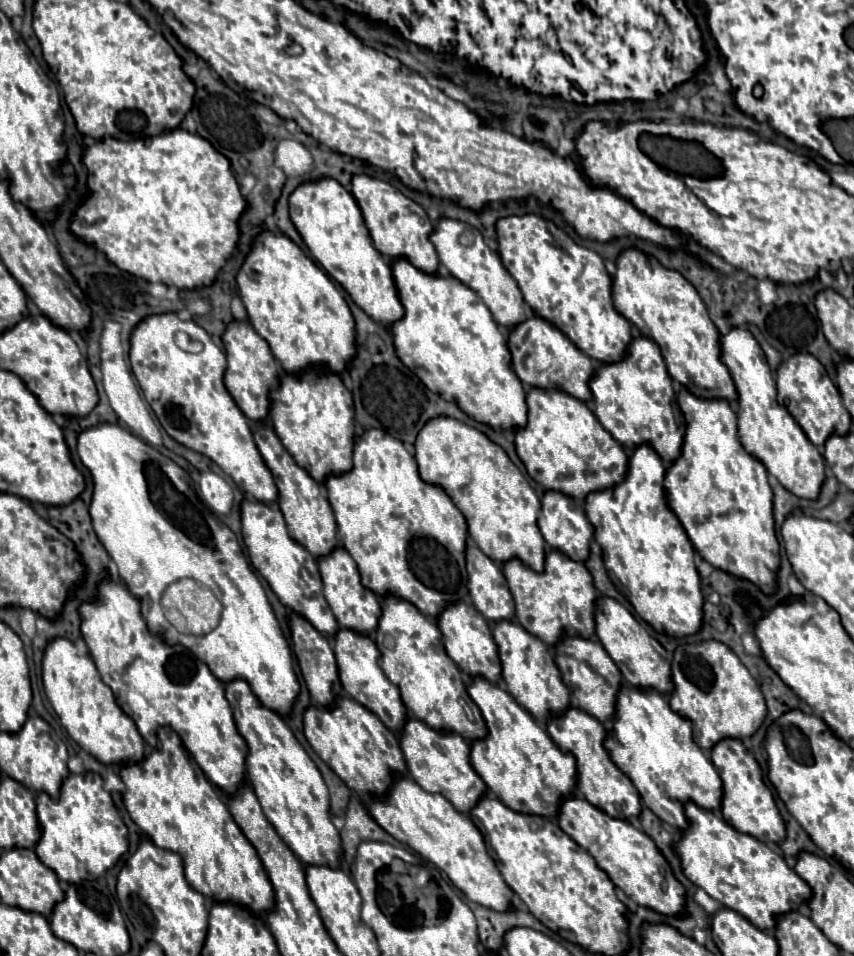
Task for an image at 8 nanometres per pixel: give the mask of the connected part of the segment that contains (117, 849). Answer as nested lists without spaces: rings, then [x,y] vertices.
[[[96,772],[70,774],[60,788],[60,796],[52,798],[46,792],[36,796],[36,812],[40,822],[40,840],[36,842],[36,856],[56,872],[64,882],[94,880],[112,868],[128,850],[128,830],[104,790],[104,780]]]

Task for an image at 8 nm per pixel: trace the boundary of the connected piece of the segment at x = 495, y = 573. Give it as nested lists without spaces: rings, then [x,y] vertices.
[[[472,542],[466,546],[466,570],[468,592],[478,612],[482,612],[488,622],[514,618],[514,600],[500,564]]]

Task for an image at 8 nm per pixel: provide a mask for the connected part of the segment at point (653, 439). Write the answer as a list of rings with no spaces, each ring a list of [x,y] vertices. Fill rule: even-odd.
[[[646,336],[634,338],[620,362],[602,364],[594,372],[590,390],[594,394],[596,418],[618,442],[634,448],[634,444],[642,444],[642,440],[646,440],[646,444],[650,444],[664,460],[674,460],[674,456],[678,456],[682,430],[678,428],[672,412],[672,378],[654,340],[650,342]]]

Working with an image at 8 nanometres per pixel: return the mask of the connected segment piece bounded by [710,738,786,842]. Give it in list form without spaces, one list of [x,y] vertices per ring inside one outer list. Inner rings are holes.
[[[722,738],[710,750],[710,760],[716,766],[722,778],[722,806],[720,814],[724,820],[738,828],[738,832],[746,832],[762,842],[780,842],[784,838],[784,822],[774,804],[772,792],[762,782],[762,772],[754,756],[746,750],[746,746],[738,738]]]

